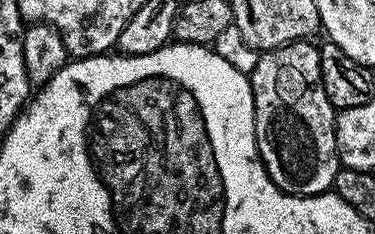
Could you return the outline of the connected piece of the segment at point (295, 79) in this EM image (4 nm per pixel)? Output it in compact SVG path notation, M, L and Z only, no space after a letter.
M300 39L260 52L249 84L253 86L259 157L271 181L288 195L326 194L342 165L335 141L337 111L323 89L320 46Z

